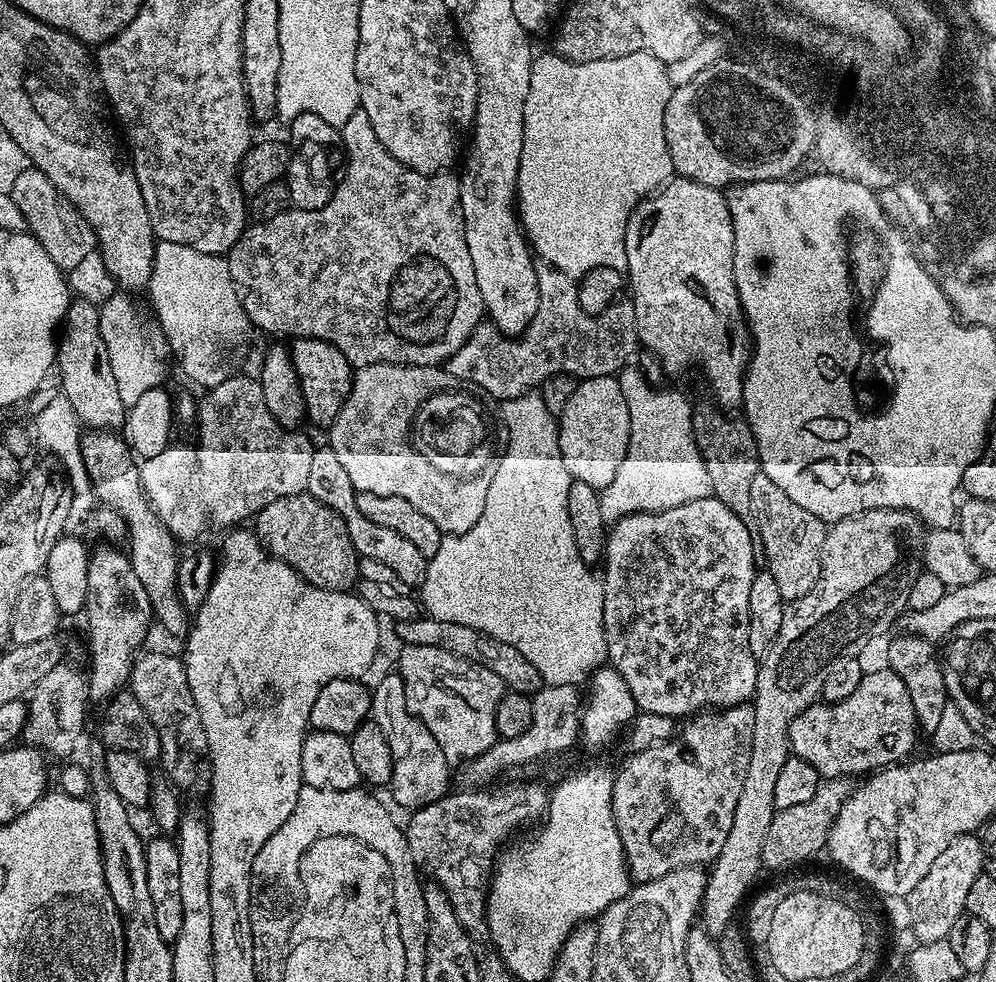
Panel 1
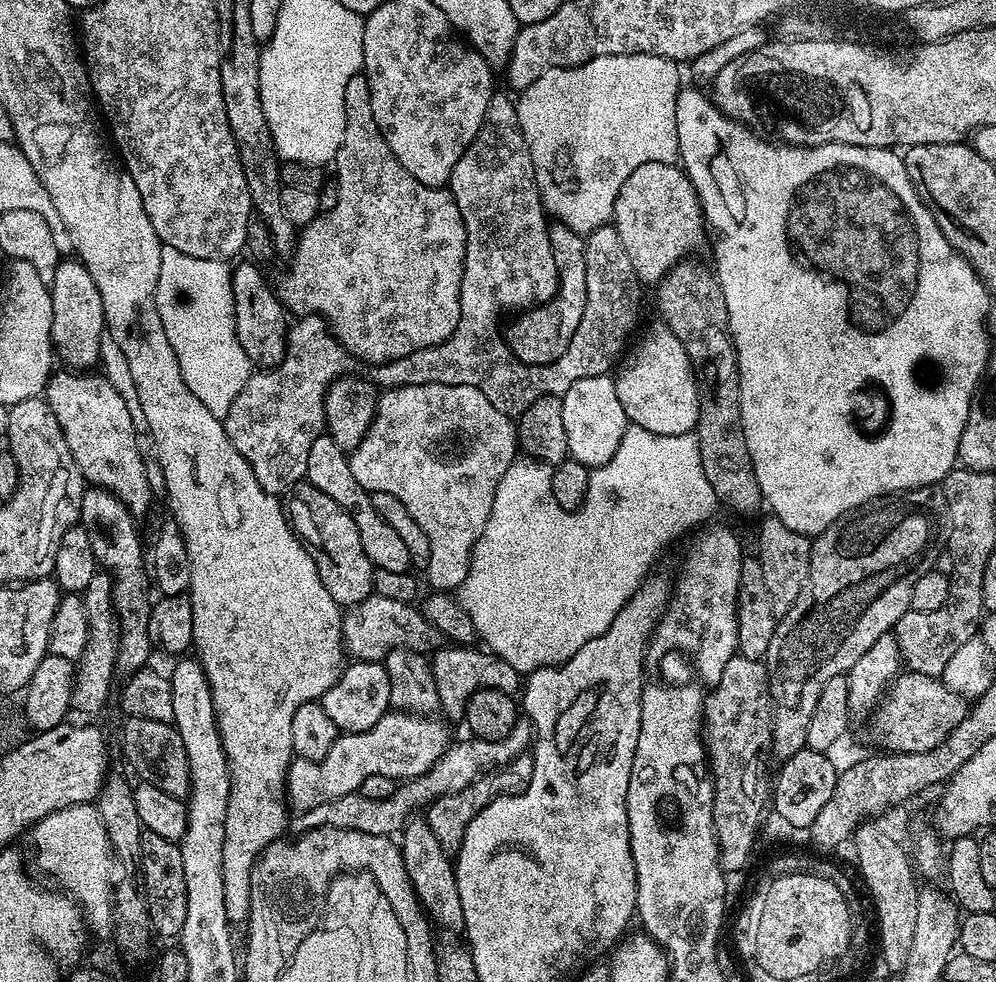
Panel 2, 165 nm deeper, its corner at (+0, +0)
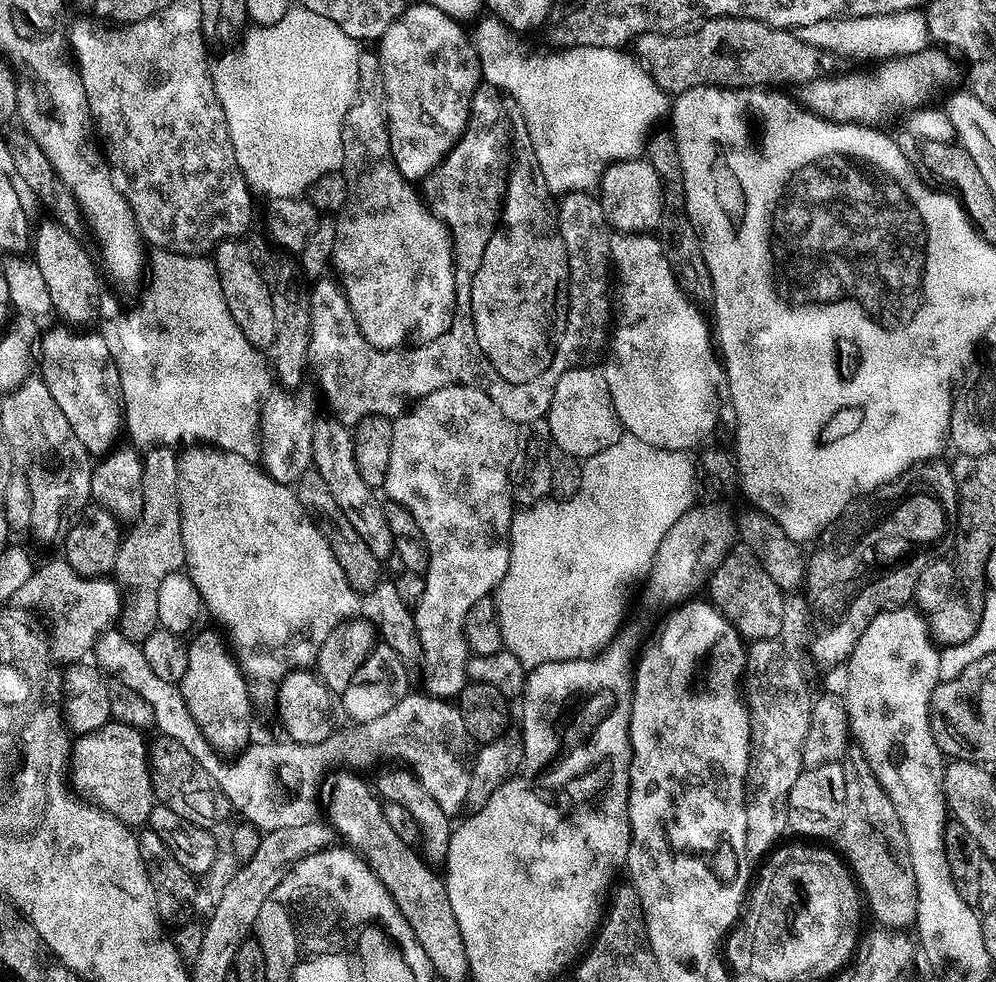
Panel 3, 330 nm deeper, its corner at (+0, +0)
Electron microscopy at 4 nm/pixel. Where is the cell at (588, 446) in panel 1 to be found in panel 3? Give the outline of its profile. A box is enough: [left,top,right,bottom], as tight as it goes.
[546,367,622,458]

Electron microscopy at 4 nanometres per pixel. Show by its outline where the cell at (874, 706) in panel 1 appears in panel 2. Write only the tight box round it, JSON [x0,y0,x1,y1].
[871,670,969,753]

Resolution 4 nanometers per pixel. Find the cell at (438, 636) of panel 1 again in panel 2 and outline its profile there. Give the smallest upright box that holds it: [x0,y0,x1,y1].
[342,595,445,661]

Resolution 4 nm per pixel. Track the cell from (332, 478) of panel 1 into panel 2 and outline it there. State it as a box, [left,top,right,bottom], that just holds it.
[306,434,413,574]

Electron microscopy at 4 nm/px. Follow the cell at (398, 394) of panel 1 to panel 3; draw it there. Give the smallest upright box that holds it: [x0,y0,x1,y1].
[383,384,521,698]

